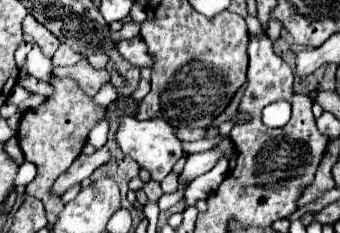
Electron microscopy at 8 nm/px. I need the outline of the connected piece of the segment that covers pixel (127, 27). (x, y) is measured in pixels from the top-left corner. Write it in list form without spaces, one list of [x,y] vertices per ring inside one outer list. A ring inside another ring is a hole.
[[[131,21],[128,23],[124,23],[121,30],[117,32],[111,32],[109,37],[114,43],[117,43],[121,40],[132,39],[139,35],[139,32],[140,24]]]

